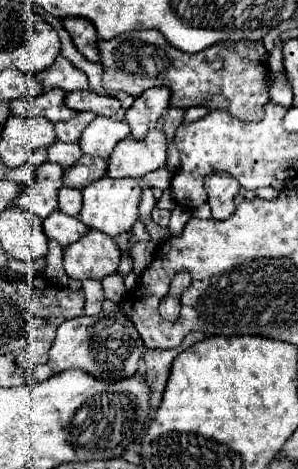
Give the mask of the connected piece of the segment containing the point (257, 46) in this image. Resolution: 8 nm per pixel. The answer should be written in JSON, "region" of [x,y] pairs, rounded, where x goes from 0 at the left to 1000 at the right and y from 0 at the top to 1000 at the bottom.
{"region":[[[433,66],[372,87],[326,87],[339,139],[352,147],[346,186],[419,194],[466,207],[500,186],[567,186],[574,228],[634,232],[688,228],[701,237],[755,237],[802,258],[856,262],[883,249],[883,228],[903,215],[896,181],[896,109],[876,87],[742,87],[728,104],[695,104],[654,117],[574,100],[540,70]]]}

